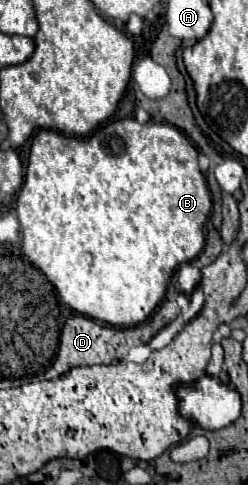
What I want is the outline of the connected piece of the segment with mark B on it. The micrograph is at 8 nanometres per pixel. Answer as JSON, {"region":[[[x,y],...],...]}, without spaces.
{"region":[[[134,117],[110,121],[108,125],[94,131],[88,139],[64,135],[64,133],[50,131],[50,129],[38,131],[32,141],[32,147],[30,147],[24,185],[16,199],[16,211],[18,211],[18,219],[20,219],[20,227],[22,227],[24,255],[48,277],[48,281],[58,289],[58,293],[66,305],[70,305],[72,309],[76,309],[78,313],[82,313],[86,317],[92,317],[92,319],[98,319],[98,321],[104,321],[104,323],[116,325],[116,327],[134,327],[142,321],[146,321],[150,317],[150,313],[158,307],[158,303],[162,301],[162,297],[168,289],[168,283],[170,283],[174,271],[178,269],[178,265],[188,263],[198,257],[198,253],[204,247],[204,223],[208,219],[210,209],[212,209],[210,189],[198,167],[198,151],[194,149],[190,139],[178,127],[174,127],[170,123],[156,123],[156,121],[138,123]]]}

